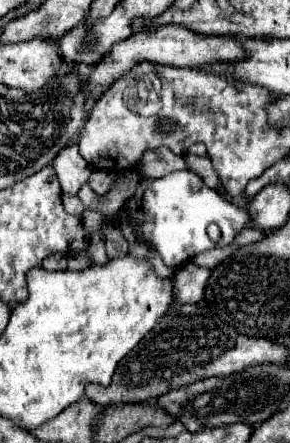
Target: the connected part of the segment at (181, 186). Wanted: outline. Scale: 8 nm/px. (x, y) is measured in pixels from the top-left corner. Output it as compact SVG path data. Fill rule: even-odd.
M174 171L162 179L142 179L138 187L142 191L142 197L136 195L128 199L126 209L130 211L126 223L134 227L138 239L150 243L170 267L182 267L202 251L230 245L234 237L250 225L250 213L244 207L236 207L218 191L206 187L192 171ZM138 215L144 219L140 221ZM212 225L218 227L216 239L212 239L208 233Z

